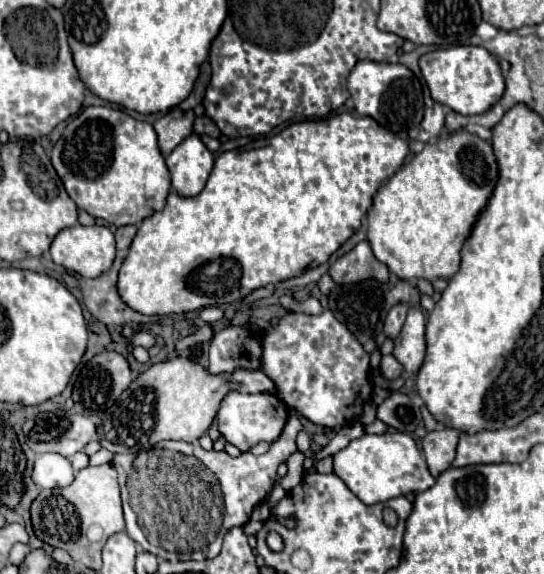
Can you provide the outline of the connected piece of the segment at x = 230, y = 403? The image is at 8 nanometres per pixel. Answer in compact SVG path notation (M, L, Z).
M228 393L224 397L220 411L218 411L218 429L226 437L228 443L236 445L240 451L248 451L250 447L258 445L260 441L274 443L284 425L288 421L288 407L272 393L256 393L256 395L244 395L244 393Z

